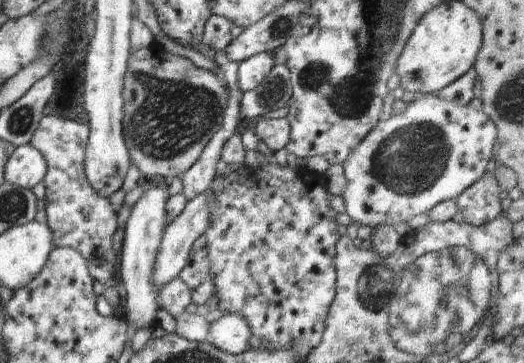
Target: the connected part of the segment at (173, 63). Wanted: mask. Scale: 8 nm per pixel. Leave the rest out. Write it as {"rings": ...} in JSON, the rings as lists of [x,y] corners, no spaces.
{"rings":[[[157,44],[136,49],[128,59],[128,68],[124,75],[122,96],[124,116],[122,132],[130,160],[139,169],[143,180],[179,178],[199,159],[204,145],[210,137],[219,131],[228,102],[228,89],[220,72],[197,68],[184,57],[164,59],[165,51]]]}

